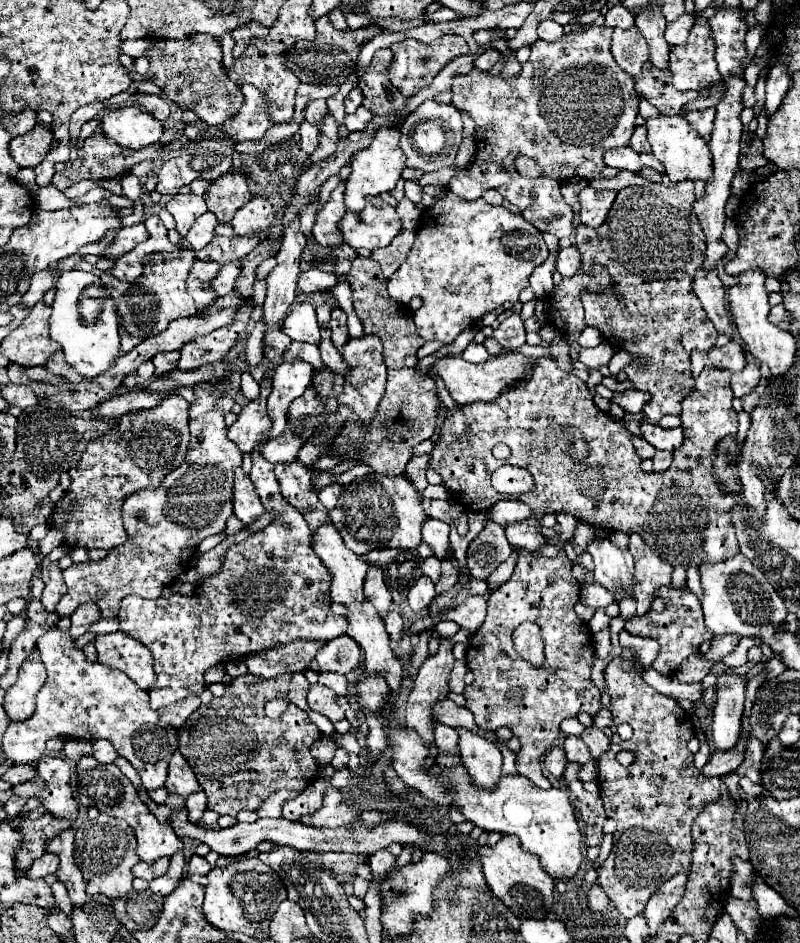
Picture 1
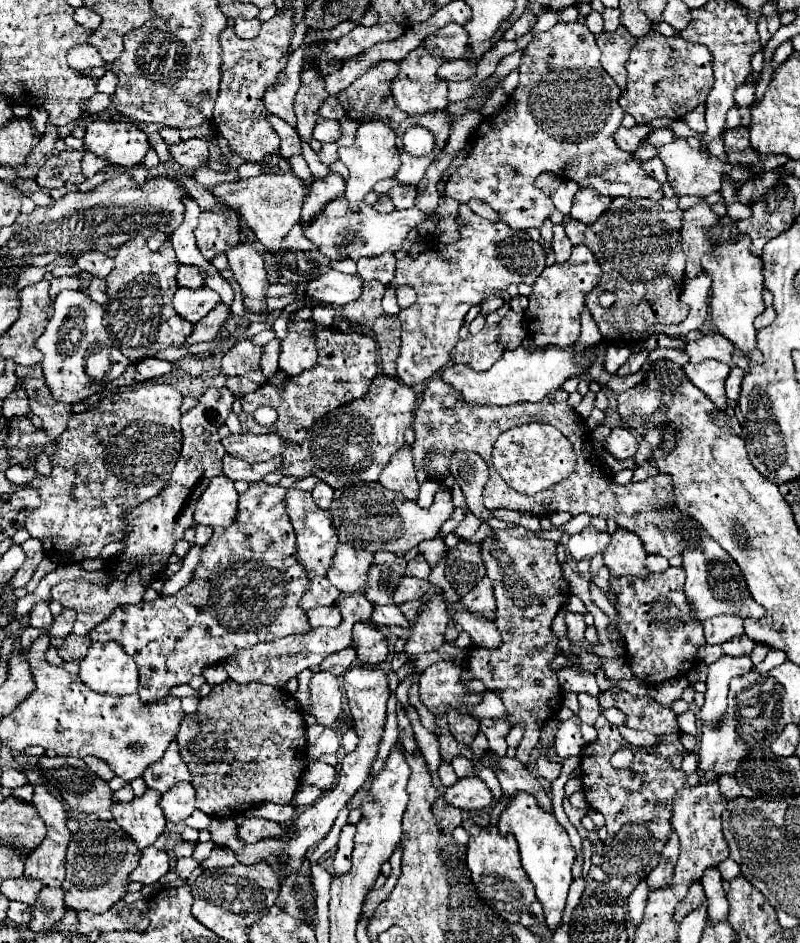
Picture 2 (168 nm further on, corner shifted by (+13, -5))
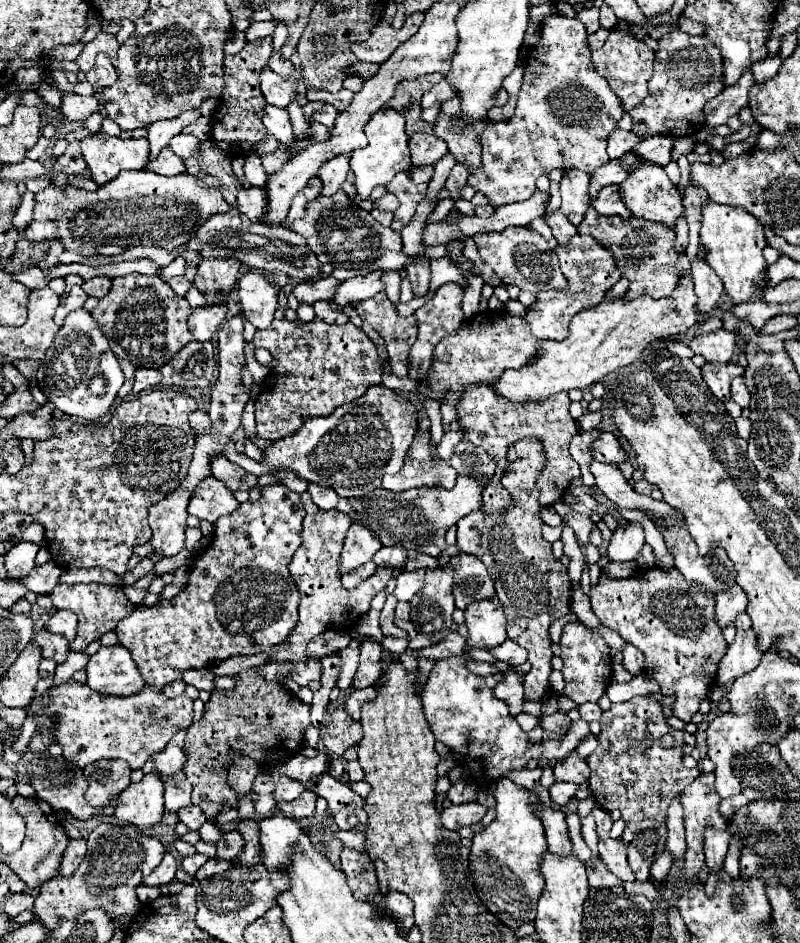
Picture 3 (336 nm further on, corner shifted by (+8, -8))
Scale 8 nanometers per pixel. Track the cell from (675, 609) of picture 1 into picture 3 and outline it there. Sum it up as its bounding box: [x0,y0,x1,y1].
[590,567,726,723]

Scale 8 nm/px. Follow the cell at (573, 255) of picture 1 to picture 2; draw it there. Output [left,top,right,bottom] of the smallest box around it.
[553,224,571,262]

